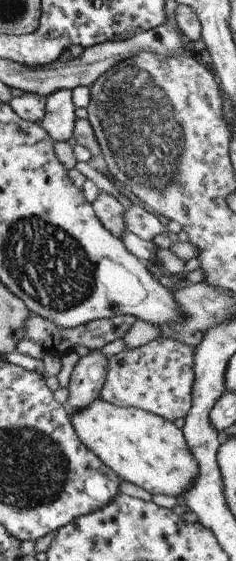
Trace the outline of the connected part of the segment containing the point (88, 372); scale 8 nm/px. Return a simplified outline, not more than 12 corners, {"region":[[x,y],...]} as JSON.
{"region":[[93,349],[76,361],[68,413],[100,399],[107,357]]}

